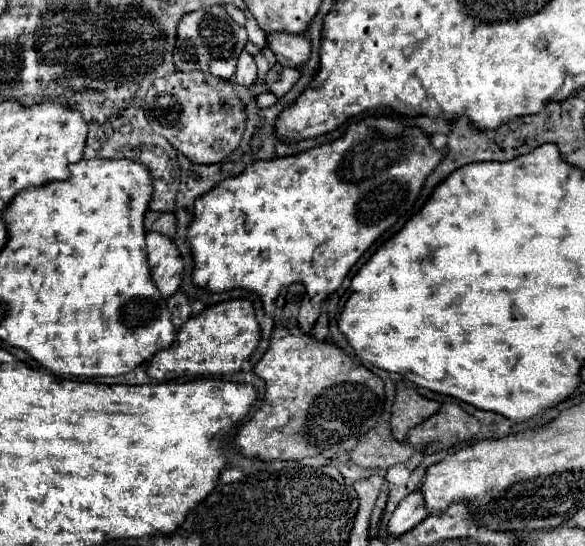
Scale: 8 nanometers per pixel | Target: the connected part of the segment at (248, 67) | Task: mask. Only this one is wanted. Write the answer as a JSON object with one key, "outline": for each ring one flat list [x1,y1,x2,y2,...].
{"outline":[[246,50,238,58,234,82,242,84,242,86,250,86,250,84,256,82,256,64,254,64,254,58]]}

